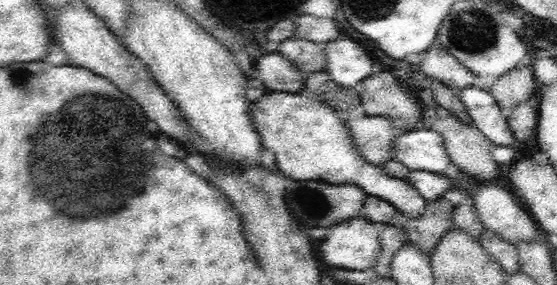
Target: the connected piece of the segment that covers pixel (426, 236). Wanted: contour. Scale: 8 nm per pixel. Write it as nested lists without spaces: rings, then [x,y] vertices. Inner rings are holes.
[[[446,198],[428,202],[420,218],[406,218],[400,226],[406,230],[410,242],[422,252],[432,254],[440,244],[442,236],[454,228],[456,206]]]

